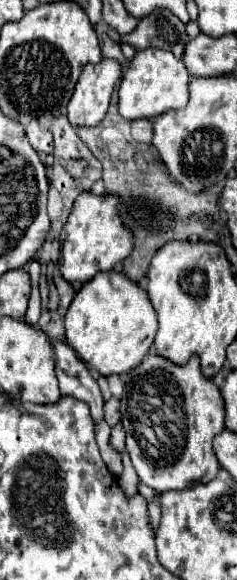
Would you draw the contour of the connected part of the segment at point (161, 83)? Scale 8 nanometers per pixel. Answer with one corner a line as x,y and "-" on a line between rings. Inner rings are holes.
158,48
138,50
120,82
118,110
126,120
136,120
136,118
156,118
158,114
164,114
168,110
184,108
188,104
188,82
190,74
184,62
174,54
170,54
168,50

